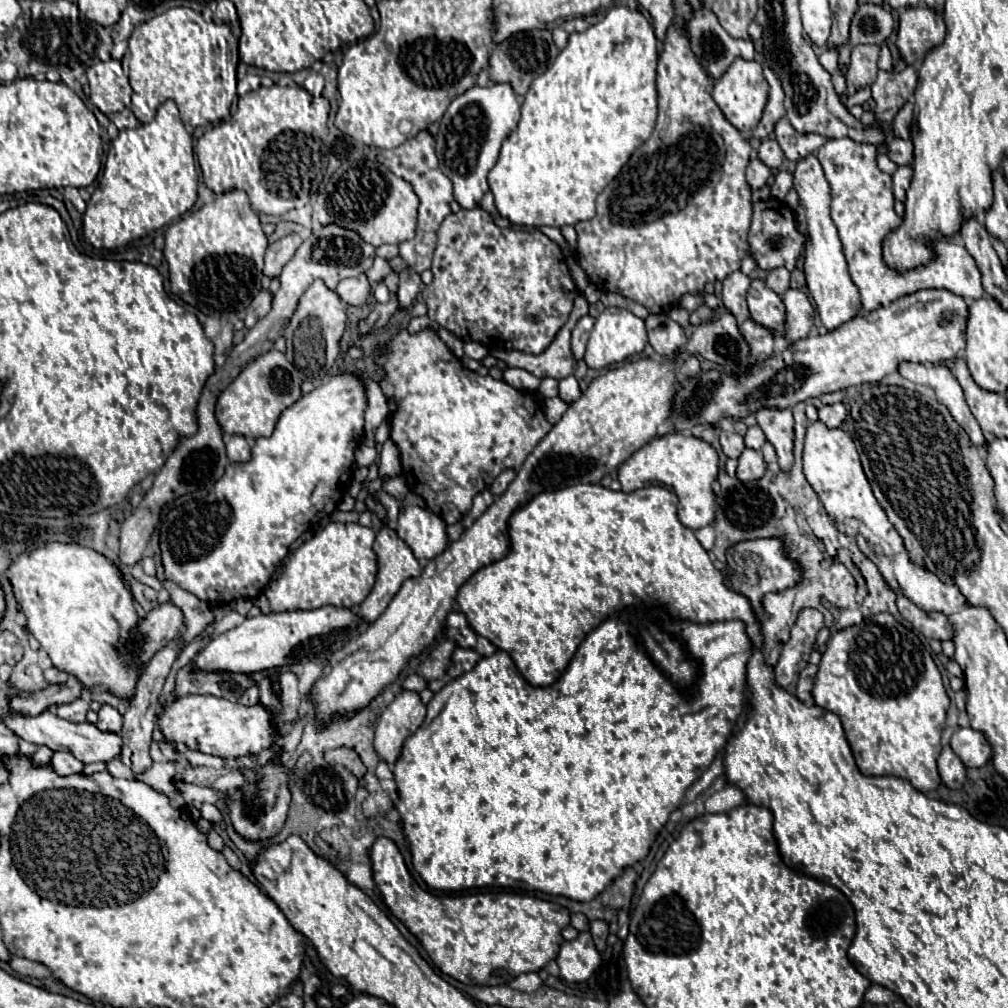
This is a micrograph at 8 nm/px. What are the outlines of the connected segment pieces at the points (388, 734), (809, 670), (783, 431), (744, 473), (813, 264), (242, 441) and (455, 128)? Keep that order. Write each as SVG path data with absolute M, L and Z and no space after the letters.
M401 691L383 711L375 731L375 751L389 767L393 767L403 751L403 743L425 719L425 705L413 691Z
M807 665L801 675L799 675L799 683L797 683L797 691L795 697L799 701L803 701L805 705L813 705L813 697L811 697L811 689L813 689L813 677L817 673L815 665Z
M763 407L763 411L755 411L757 423L763 429L767 441L773 443L777 457L779 457L779 465L789 471L791 463L793 463L793 415L791 409L775 409L771 411L771 407Z
M745 449L737 463L739 463L737 465L737 477L741 481L757 481L767 471L767 463L763 461L761 451L755 451L755 449Z
M807 155L797 163L797 169L793 173L793 189L799 195L799 205L795 209L795 219L799 233L805 237L805 279L809 293L813 301L817 303L819 317L827 329L835 329L841 323L853 319L857 313L861 313L861 303L859 303L859 293L857 287L853 285L849 273L847 273L847 263L845 255L841 251L841 241L835 231L835 223L829 215L829 203L831 203L831 193L829 193L829 183L823 175L823 167L815 155Z
M231 435L227 439L227 455L231 461L249 461L251 443L243 435Z
M495 83L489 87L473 87L455 97L441 119L437 133L437 157L441 171L453 181L455 199L463 209L473 209L485 191L489 191L487 173L495 165L501 145L519 123L519 99L511 85Z

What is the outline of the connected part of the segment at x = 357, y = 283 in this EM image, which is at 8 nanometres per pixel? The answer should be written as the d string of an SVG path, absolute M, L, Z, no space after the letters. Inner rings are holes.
M359 275L359 277L343 279L335 291L349 305L363 305L371 295L371 285L365 275Z

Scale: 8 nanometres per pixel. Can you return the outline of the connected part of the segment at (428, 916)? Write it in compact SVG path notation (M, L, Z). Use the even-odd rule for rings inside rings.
M377 837L371 845L369 857L373 867L373 883L381 893L383 905L421 941L429 959L435 967L439 967L441 973L467 985L505 985L521 973L543 969L551 959L557 957L559 945L563 943L561 931L569 925L569 911L565 907L515 893L465 893L435 897L415 883L407 871L403 855L389 837Z

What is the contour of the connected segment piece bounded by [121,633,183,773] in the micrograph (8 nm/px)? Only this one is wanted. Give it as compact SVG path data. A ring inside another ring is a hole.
M179 633L169 645L165 645L163 649L159 649L153 659L143 667L141 675L139 675L139 681L137 681L137 687L135 687L135 695L131 699L131 705L127 709L127 713L123 715L123 731L121 731L121 737L123 737L123 753L121 753L121 761L123 765L127 765L133 773L143 773L151 767L151 757L149 757L149 747L151 747L151 741L153 741L153 729L155 729L155 717L157 717L157 709L159 709L159 695L163 691L163 685L165 685L165 679L171 671L171 665L175 663L179 651L177 647L181 645L181 639L183 635Z

